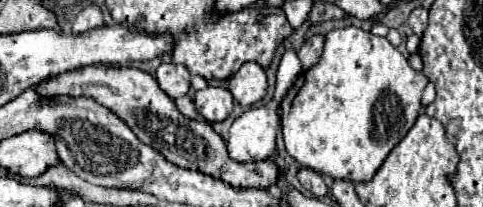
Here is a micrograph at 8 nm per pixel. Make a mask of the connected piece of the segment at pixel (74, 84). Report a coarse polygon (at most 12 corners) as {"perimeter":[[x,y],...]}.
{"perimeter":[[92,65],[36,87],[92,97],[182,169],[266,189],[274,161],[238,163],[132,67]]}

